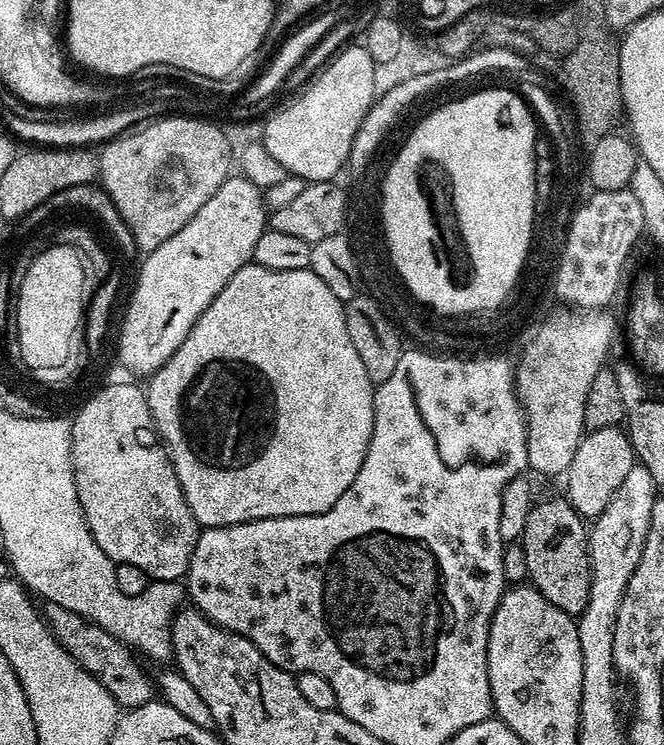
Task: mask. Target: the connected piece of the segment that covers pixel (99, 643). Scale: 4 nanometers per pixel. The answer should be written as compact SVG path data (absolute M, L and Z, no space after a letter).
M45 603L42 608L44 623L51 628L56 639L64 645L64 648L74 660L83 666L89 674L113 696L117 705L125 709L137 708L147 700L153 699L154 684L148 676L132 661L133 653L115 636L99 626L89 626L83 616L74 614L57 604Z

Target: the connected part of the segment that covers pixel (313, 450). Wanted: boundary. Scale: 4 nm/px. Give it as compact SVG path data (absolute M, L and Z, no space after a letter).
M249 262L245 268L238 270L238 274L234 274L234 278L230 278L230 282L226 282L214 302L206 306L172 357L147 377L146 395L153 425L184 491L184 501L201 529L245 524L247 520L269 520L275 516L322 514L330 510L334 502L346 494L350 482L354 482L366 458L374 430L374 385L366 374L366 366L362 366L362 358L358 358L358 350L354 350L354 342L350 342L344 305L311 268L266 270L255 262Z

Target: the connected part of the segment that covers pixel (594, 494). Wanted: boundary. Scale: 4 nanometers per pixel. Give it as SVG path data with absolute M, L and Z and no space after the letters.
M615 426L589 431L581 438L580 445L576 447L574 459L564 476L566 479L564 494L569 505L583 519L594 520L600 516L602 510L609 504L615 490L618 490L623 479L630 474L636 459L636 452L623 427Z

